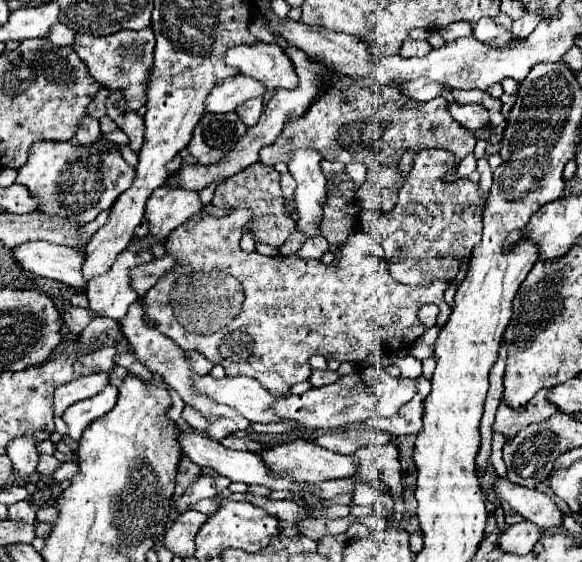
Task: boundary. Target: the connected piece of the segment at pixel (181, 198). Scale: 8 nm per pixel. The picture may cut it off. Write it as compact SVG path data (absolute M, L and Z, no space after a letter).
M160 186L154 190L146 204L146 220L150 222L150 234L158 240L168 238L168 234L184 224L190 216L198 214L202 208L202 202L198 198L198 192L178 188L178 186Z

